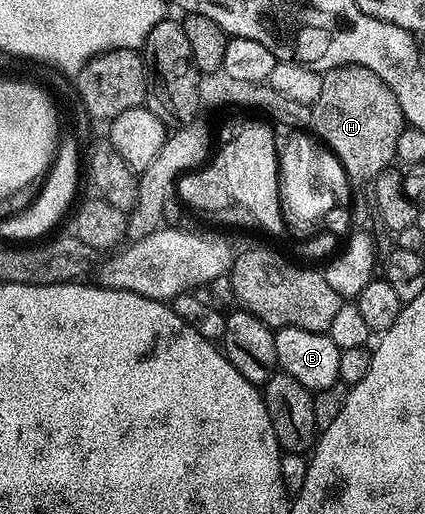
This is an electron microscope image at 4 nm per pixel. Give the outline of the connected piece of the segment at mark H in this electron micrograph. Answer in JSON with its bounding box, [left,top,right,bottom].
[311,66,405,177]

